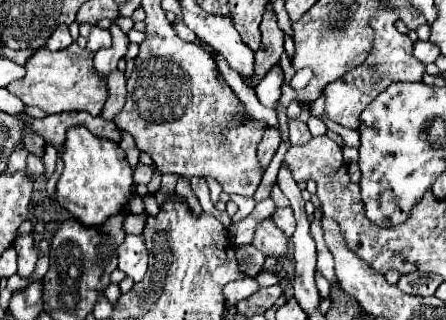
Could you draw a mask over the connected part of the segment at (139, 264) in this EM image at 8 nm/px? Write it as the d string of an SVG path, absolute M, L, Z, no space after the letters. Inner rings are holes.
M126 236L124 244L118 248L118 268L134 282L144 278L148 268L148 250L140 236Z

